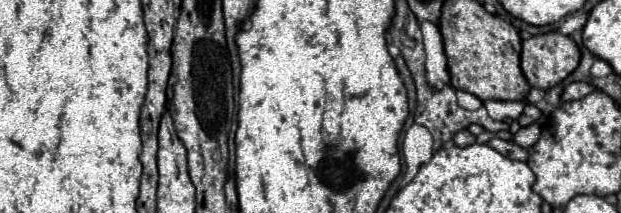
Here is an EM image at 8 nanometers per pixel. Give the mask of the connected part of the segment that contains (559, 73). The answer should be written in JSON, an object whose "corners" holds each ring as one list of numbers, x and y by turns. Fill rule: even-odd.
{"corners":[[540,33,522,41,520,69,532,87,550,89,562,83,580,63,576,43,560,33]]}

